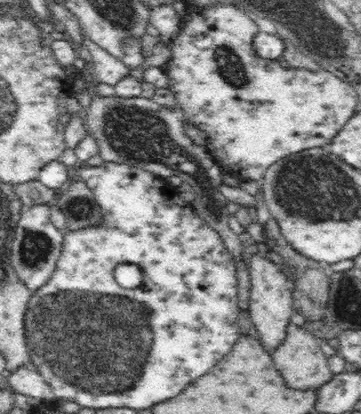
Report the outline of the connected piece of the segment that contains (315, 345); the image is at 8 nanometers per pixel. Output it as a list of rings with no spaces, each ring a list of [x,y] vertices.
[[[288,324],[288,334],[284,338],[284,342],[272,350],[272,360],[274,360],[274,366],[276,370],[282,374],[284,382],[290,386],[290,388],[296,388],[296,390],[318,390],[320,386],[328,384],[336,374],[330,370],[328,366],[328,358],[322,354],[322,348],[320,348],[320,340],[314,338],[308,330],[304,328],[296,328],[296,326],[290,326]]]

